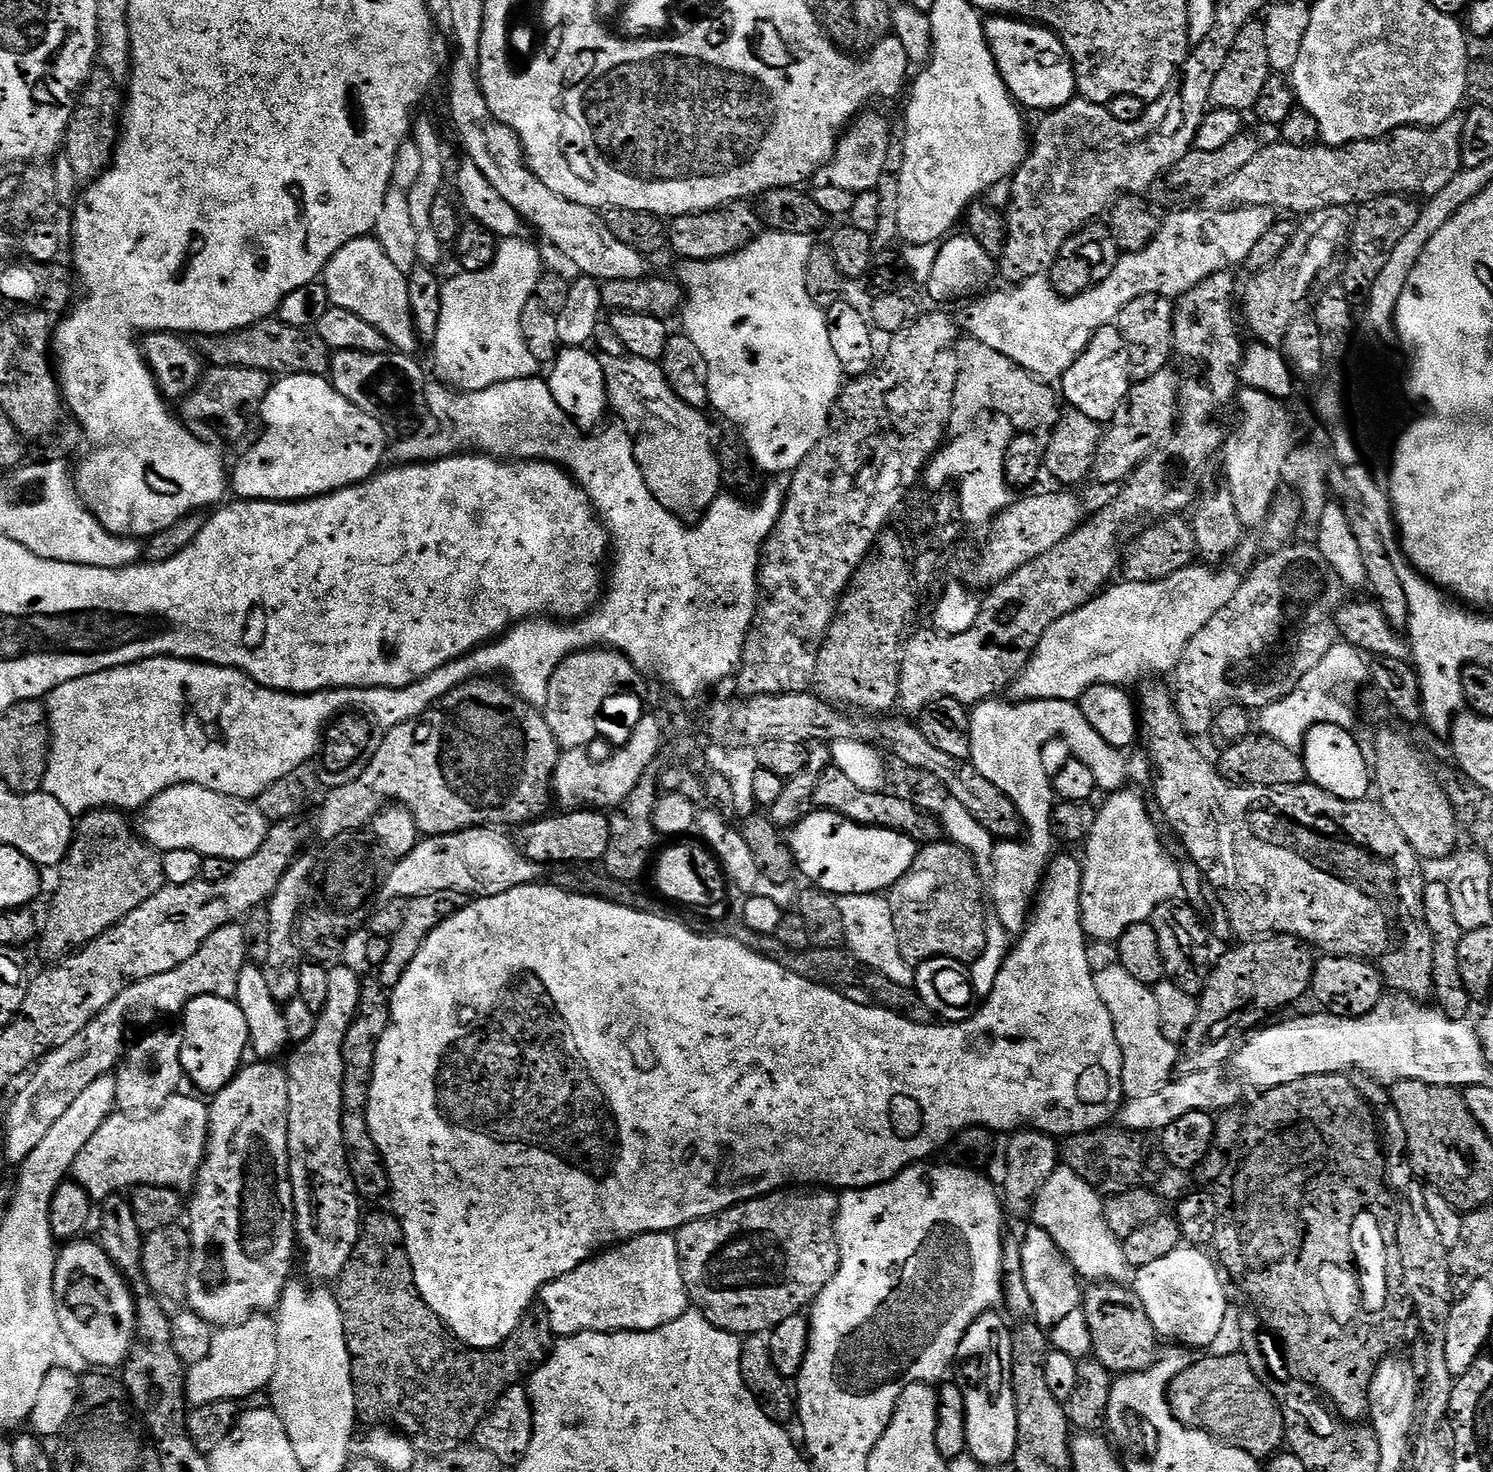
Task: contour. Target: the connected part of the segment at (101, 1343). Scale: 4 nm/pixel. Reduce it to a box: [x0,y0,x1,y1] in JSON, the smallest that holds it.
[54,1238,136,1368]

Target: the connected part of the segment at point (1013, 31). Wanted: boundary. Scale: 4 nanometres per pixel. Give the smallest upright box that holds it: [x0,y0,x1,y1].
[984,14,1077,110]

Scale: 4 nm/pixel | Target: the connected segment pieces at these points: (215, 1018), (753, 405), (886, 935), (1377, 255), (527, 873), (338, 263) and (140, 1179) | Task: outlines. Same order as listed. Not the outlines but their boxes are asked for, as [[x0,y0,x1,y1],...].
[[180,996,249,1094],[676,230,844,474],[839,892,916,988],[1342,195,1420,298],[378,826,546,902],[322,238,418,353],[70,1095,209,1202]]

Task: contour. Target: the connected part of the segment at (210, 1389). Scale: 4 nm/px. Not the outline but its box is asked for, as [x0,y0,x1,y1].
[186,1314,278,1405]

